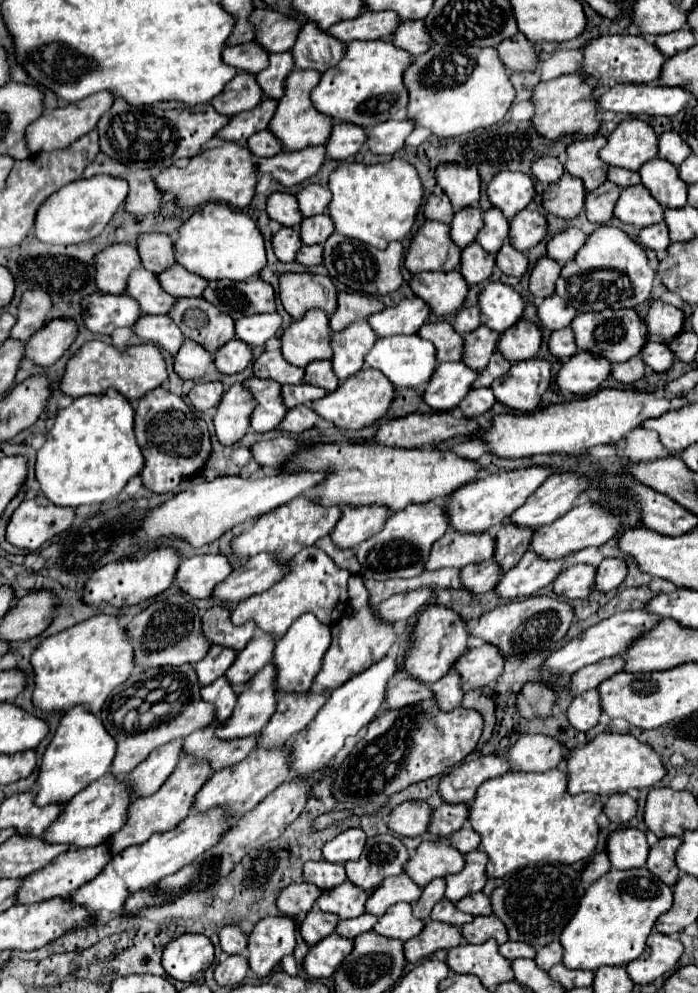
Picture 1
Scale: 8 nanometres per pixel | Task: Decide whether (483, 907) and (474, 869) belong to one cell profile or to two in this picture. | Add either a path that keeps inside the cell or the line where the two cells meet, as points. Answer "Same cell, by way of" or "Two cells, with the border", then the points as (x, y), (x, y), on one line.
Two cells, with the border (455, 904), (458, 903), (460, 899), (467, 897), (470, 893), (475, 893), (478, 891), (482, 892)

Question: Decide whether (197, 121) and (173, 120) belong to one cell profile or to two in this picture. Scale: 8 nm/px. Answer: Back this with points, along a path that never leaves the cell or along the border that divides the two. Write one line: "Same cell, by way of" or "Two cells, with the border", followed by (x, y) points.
Same cell, by way of (185, 122)

